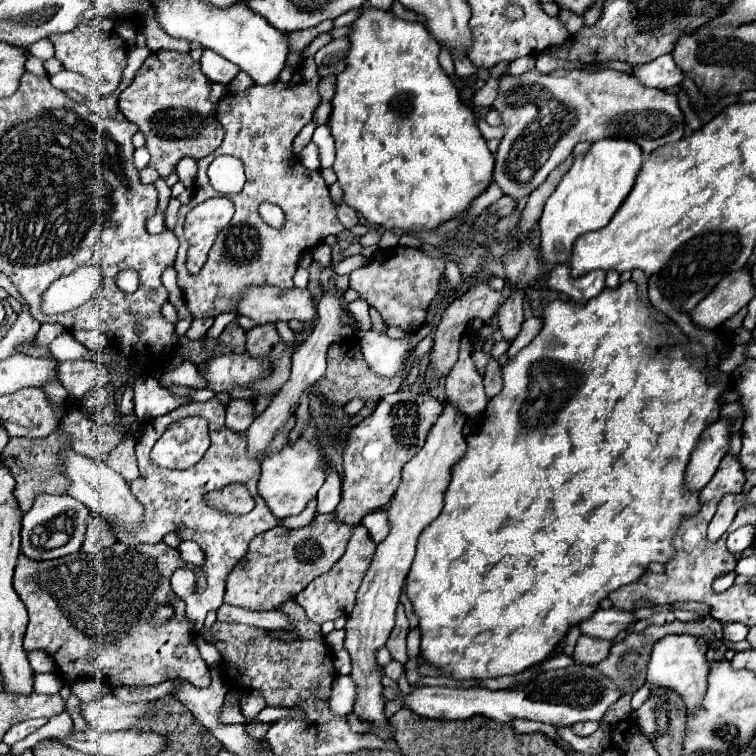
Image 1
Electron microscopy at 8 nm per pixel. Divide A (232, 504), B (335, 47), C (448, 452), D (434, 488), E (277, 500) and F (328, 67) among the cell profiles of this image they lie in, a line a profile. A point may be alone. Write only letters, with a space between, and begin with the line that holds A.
A
B F
C D
E

